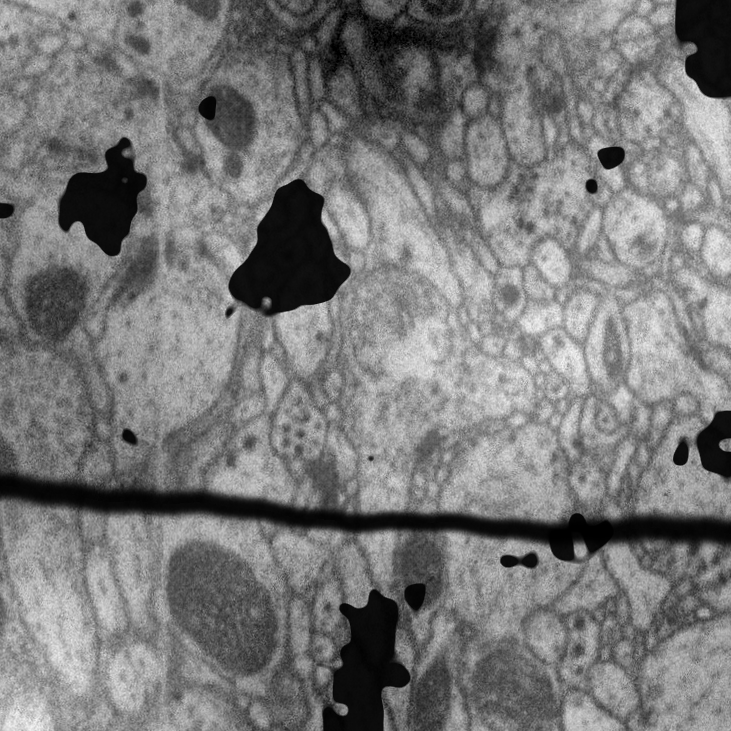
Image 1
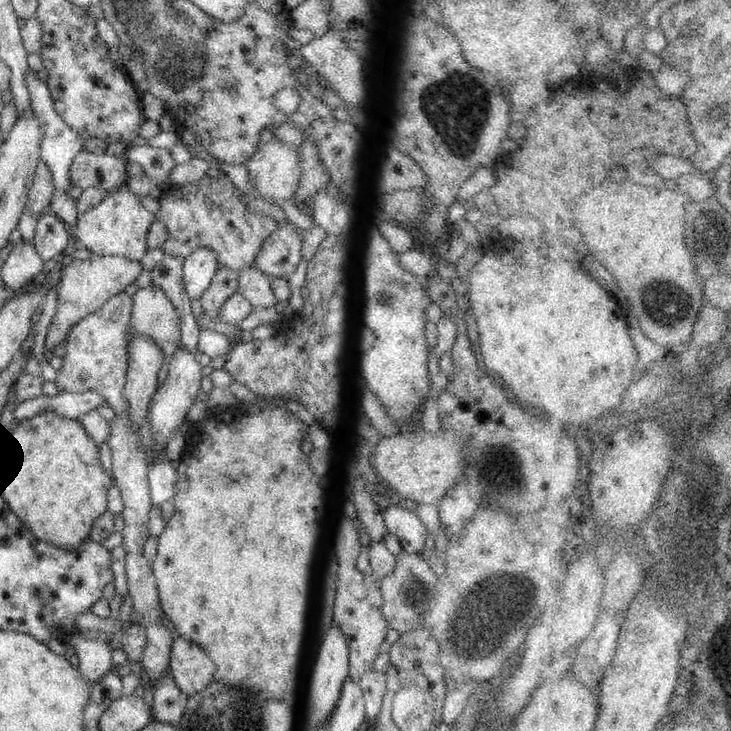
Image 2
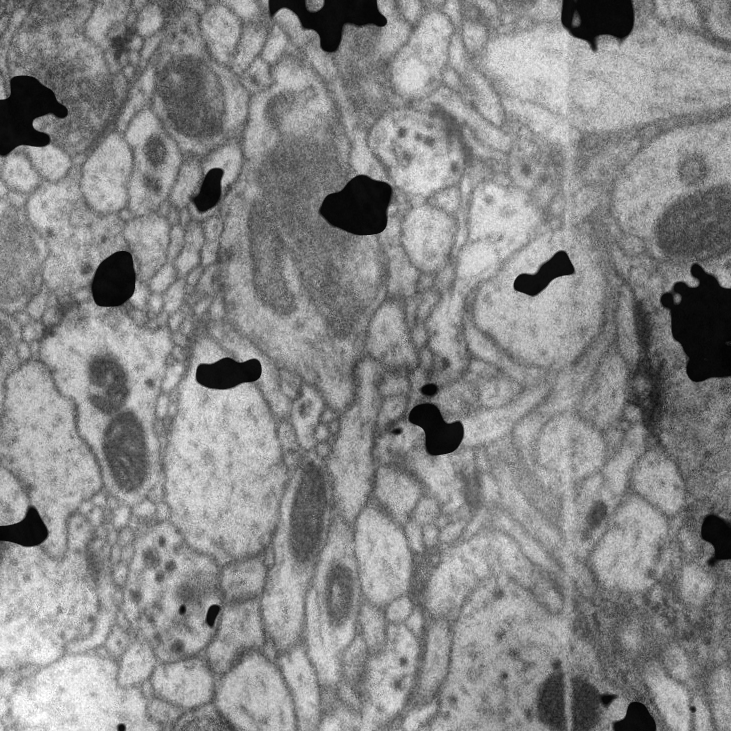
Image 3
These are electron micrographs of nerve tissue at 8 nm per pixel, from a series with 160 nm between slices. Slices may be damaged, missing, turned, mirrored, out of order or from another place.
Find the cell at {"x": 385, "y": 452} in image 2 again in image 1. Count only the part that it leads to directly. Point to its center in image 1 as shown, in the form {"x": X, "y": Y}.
{"x": 249, "y": 488}

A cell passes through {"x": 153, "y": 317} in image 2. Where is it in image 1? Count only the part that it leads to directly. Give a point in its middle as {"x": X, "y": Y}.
{"x": 582, "y": 306}

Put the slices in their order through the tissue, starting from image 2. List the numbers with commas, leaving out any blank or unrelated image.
2, 1, 3

